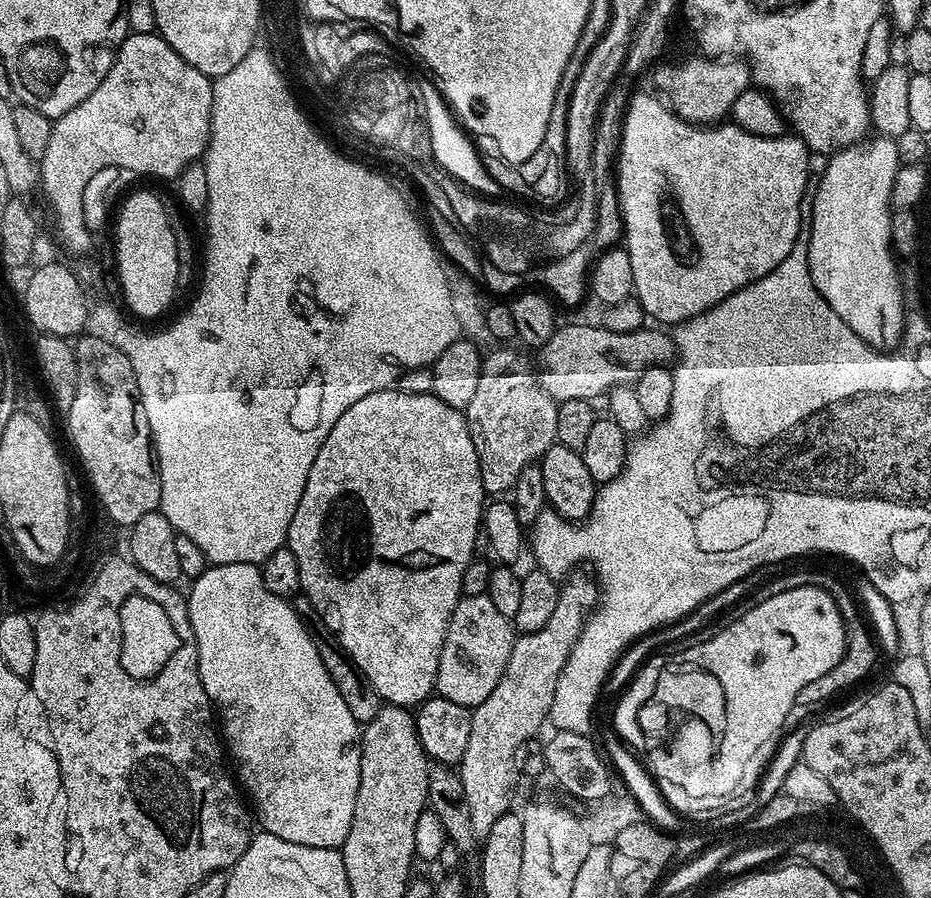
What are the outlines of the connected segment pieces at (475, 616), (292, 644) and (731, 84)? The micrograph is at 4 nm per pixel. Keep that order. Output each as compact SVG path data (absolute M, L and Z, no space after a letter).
M487 594L461 595L446 630L442 658L438 662L435 695L450 698L450 702L458 702L458 706L466 706L470 710L486 702L486 698L490 698L490 690L498 686L498 678L502 678L506 662L510 662L510 650L514 650L516 637L513 621L494 607Z
M213 564L208 566L200 577L193 579L190 586L192 589L186 592L186 599L190 626L194 630L194 638L198 646L198 674L202 678L202 686L209 700L212 701L218 713L218 724L222 729L222 740L226 745L227 755L258 817L259 827L263 831L274 834L274 838L286 838L286 842L294 842L298 846L339 849L350 834L350 822L354 818L354 806L360 781L362 725L354 718L354 714L350 714L342 694L338 694L338 686L334 686L330 674L326 674L326 666L322 666L322 658L318 654L316 643L312 641L309 625L300 619L285 597L270 594L270 590L266 590L266 582L262 582L262 574L255 564Z
M707 55L688 56L677 64L661 63L656 72L659 95L676 115L692 124L711 126L723 121L734 106L738 94L753 83L749 65L740 58L709 58Z

